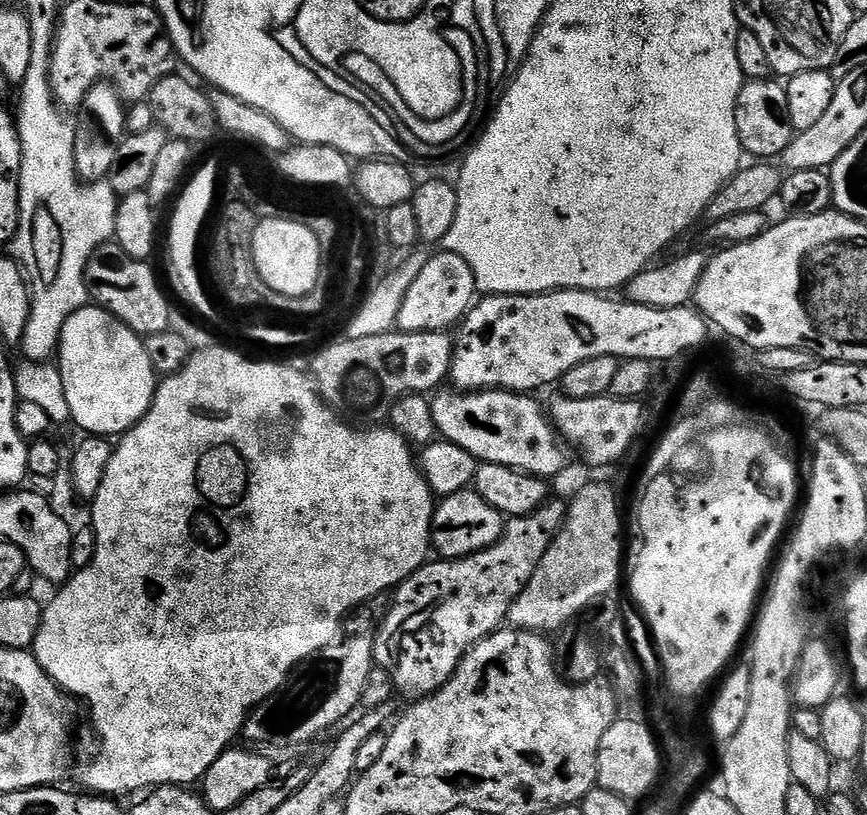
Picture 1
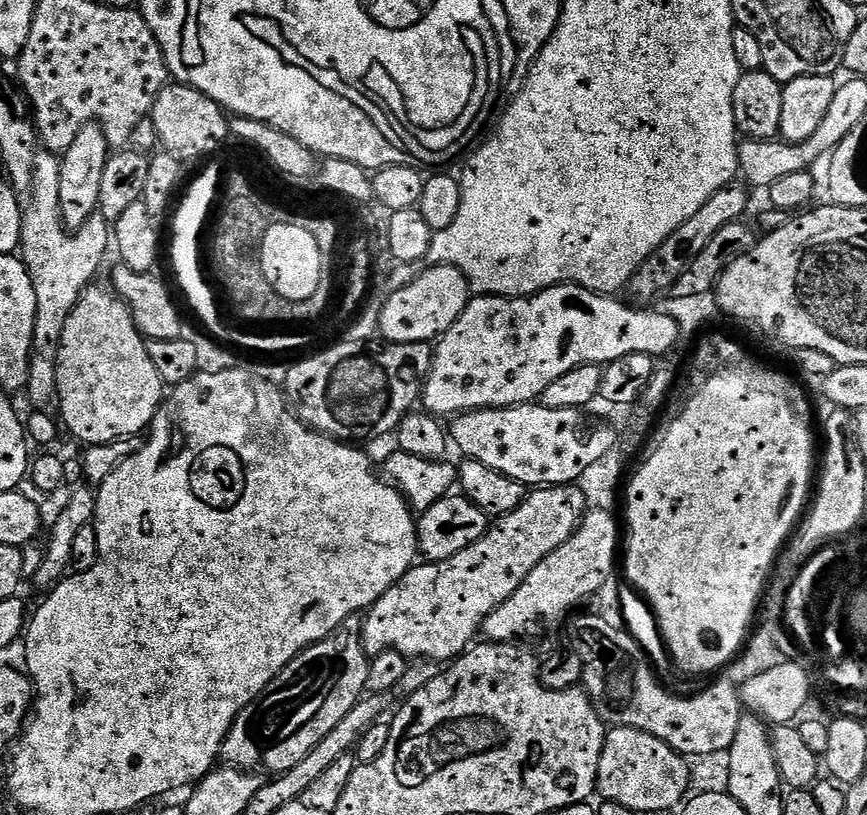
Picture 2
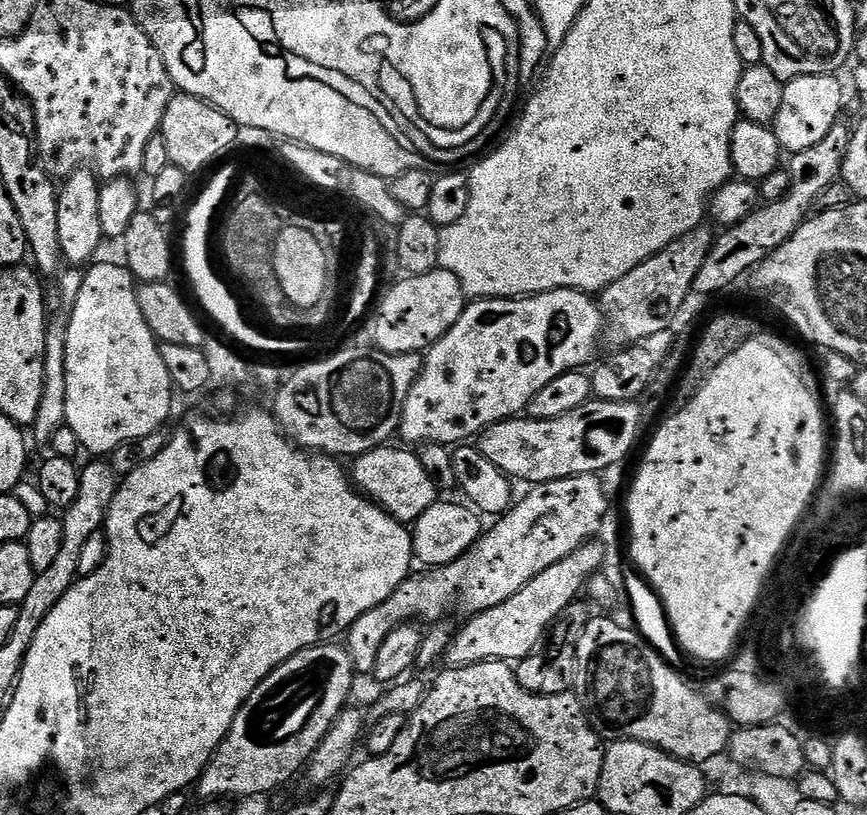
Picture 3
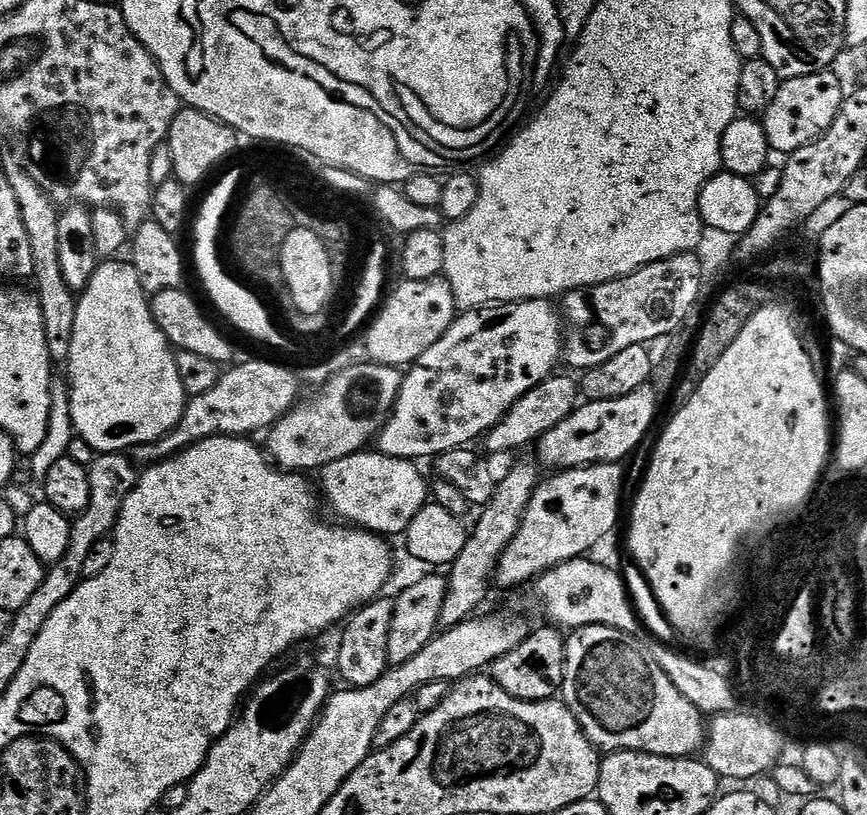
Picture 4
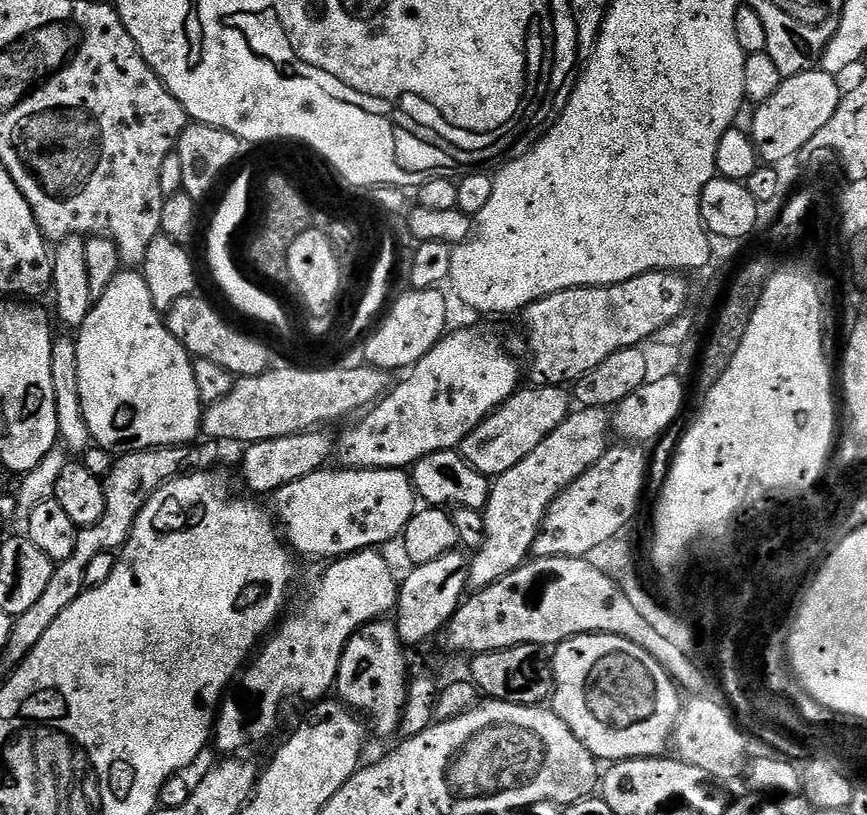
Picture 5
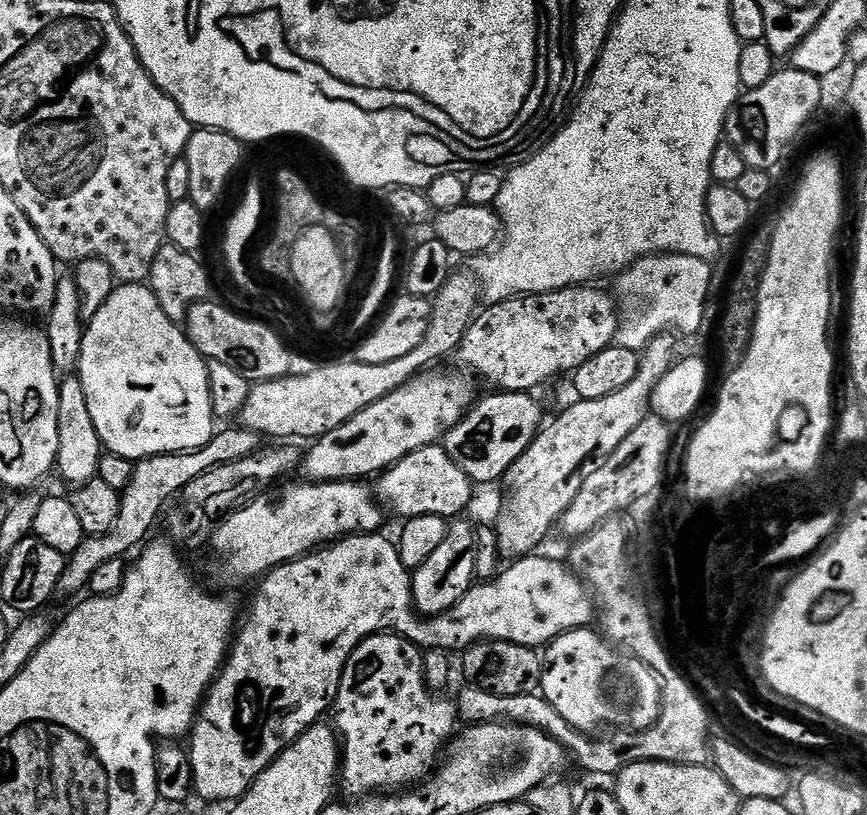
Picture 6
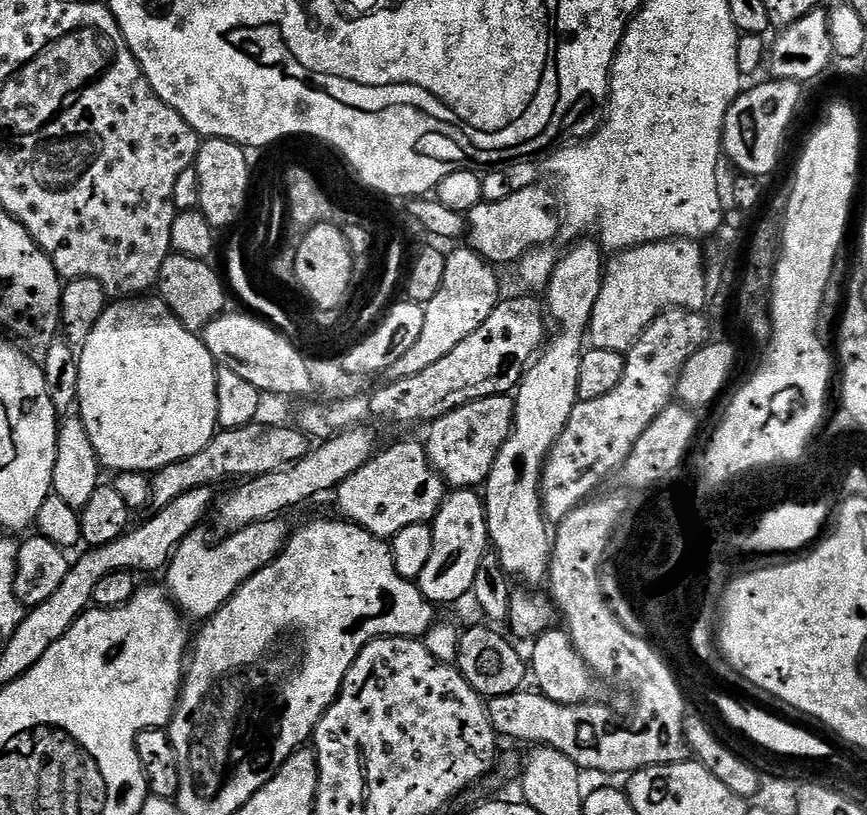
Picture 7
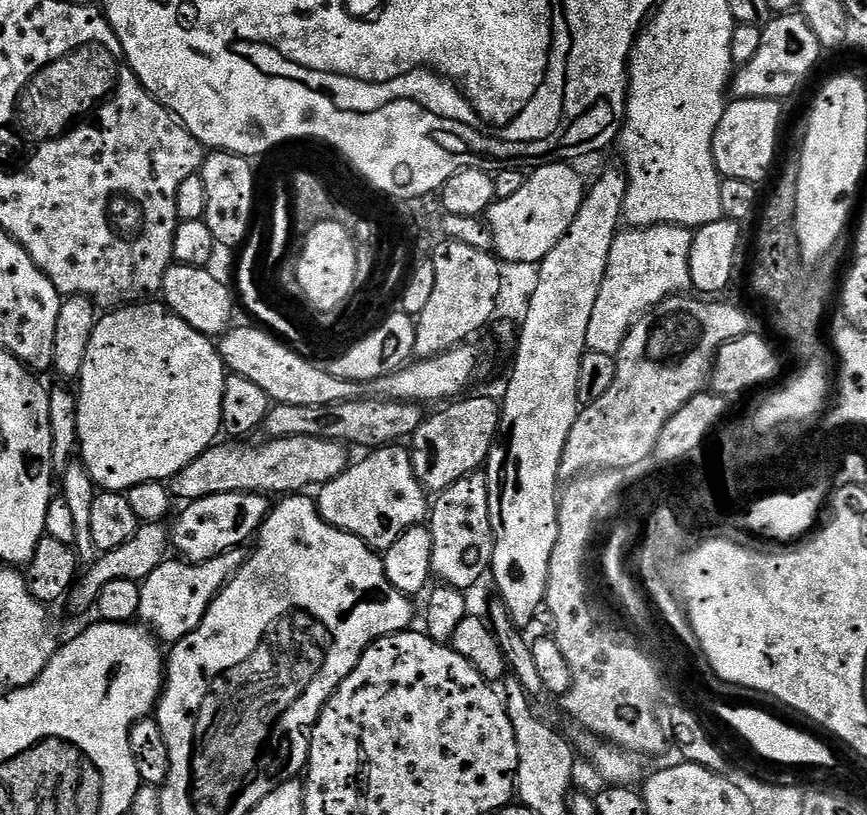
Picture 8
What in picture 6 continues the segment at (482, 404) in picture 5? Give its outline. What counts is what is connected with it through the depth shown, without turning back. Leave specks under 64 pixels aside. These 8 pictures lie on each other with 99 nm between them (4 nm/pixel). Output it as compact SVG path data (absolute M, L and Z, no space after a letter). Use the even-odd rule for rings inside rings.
M425 370L419 376L415 376L410 383L394 390L394 394L386 394L374 406L366 406L354 418L350 418L340 428L330 430L326 435L319 437L311 445L309 452L302 456L303 479L308 482L325 484L326 482L338 482L339 480L363 481L364 476L375 477L385 468L393 468L399 460L406 458L414 450L422 450L431 444L440 444L444 439L444 433L458 422L462 422L469 408L477 403L476 388L473 381L467 375L459 376L456 372L436 372L440 370Z

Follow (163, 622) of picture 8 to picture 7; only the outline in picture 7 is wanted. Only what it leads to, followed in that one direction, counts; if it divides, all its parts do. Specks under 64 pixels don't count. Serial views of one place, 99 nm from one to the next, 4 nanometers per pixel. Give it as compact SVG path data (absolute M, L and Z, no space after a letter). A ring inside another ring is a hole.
M277 518L227 533L221 544L211 544L203 540L200 534L187 536L183 544L176 547L166 569L166 591L172 603L186 614L189 621L209 620L215 612L222 610L222 606L226 606L226 602L230 602L230 598L251 576L278 558L289 535L287 522L284 518Z

